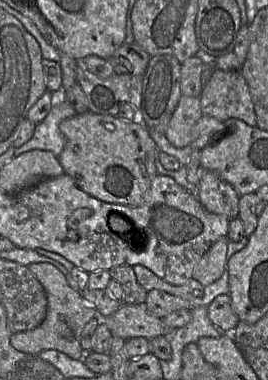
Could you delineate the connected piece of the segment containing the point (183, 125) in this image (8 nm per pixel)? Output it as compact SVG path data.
M182 95L165 131L168 141L177 148L189 146L192 128L202 116L200 97Z

